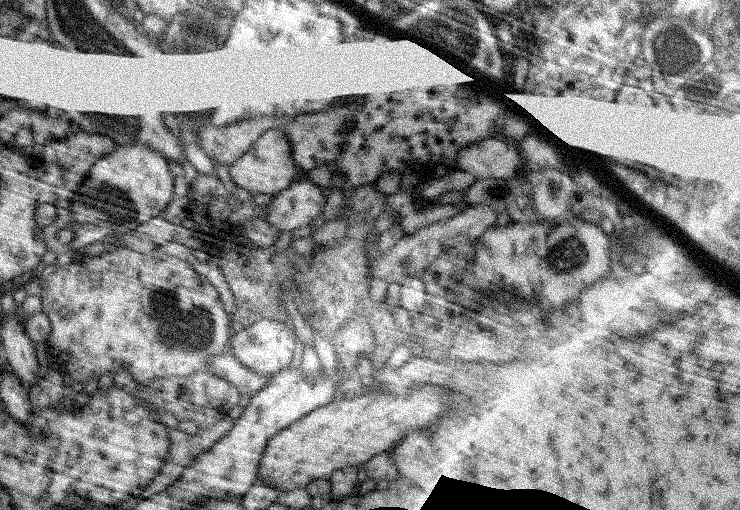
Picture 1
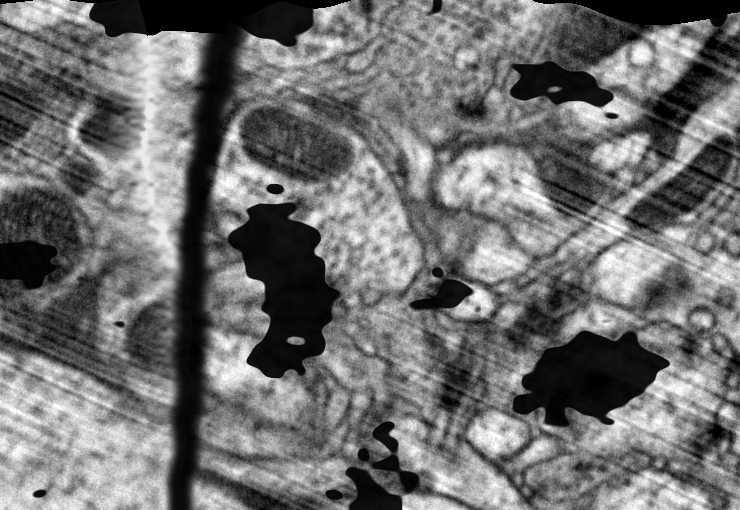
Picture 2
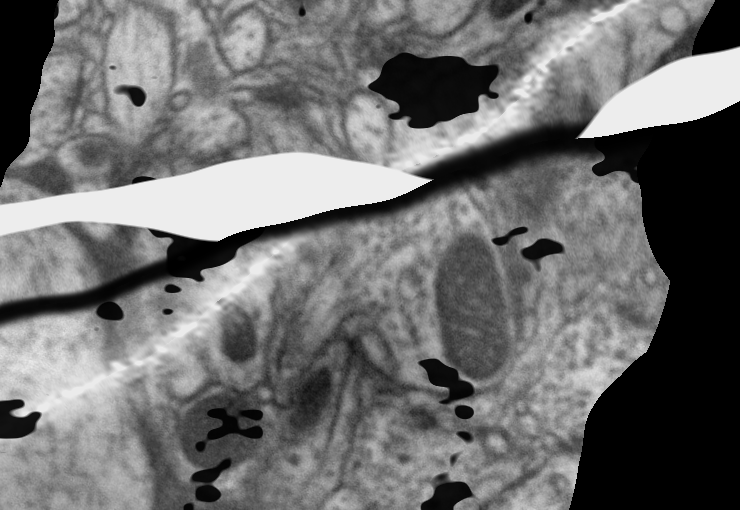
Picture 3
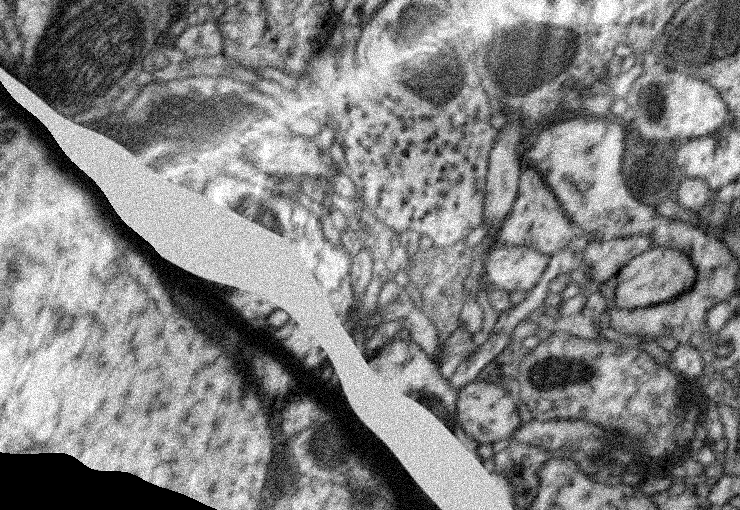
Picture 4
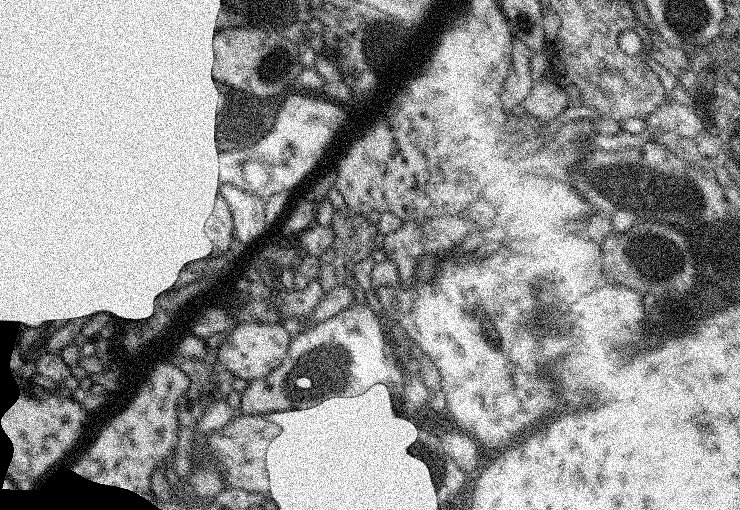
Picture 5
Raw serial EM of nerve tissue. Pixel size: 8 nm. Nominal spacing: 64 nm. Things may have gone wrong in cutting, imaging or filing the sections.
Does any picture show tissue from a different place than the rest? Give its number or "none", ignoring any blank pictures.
none

